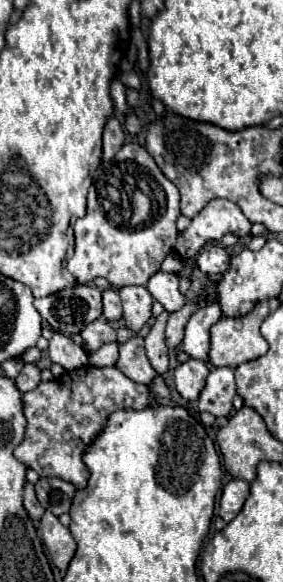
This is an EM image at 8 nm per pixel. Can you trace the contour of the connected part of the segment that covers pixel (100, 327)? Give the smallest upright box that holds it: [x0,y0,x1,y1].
[81,319,117,355]

